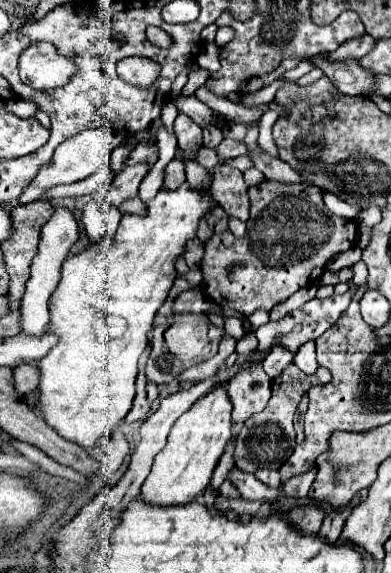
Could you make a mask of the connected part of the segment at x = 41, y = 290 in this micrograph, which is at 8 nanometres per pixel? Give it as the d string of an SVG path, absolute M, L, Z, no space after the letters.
M55 209L51 221L43 227L43 241L39 243L39 253L33 257L31 263L31 277L25 287L25 295L21 299L21 331L27 333L43 333L49 325L49 297L55 291L59 277L61 277L61 265L69 253L69 247L77 241L77 223L73 215L67 209Z

